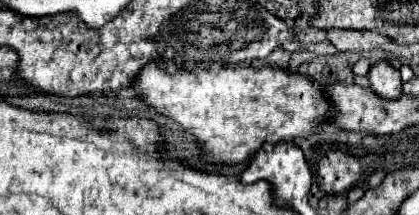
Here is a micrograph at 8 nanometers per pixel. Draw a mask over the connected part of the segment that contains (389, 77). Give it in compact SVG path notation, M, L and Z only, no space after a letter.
M376 62L370 72L370 88L386 100L396 100L402 94L402 80L400 72L390 62Z

